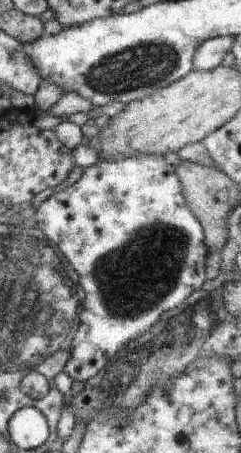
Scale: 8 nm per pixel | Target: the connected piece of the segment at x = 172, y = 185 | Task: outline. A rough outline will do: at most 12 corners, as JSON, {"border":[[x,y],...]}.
{"border":[[163,155],[99,160],[35,210],[85,292],[96,376],[206,282]]}

